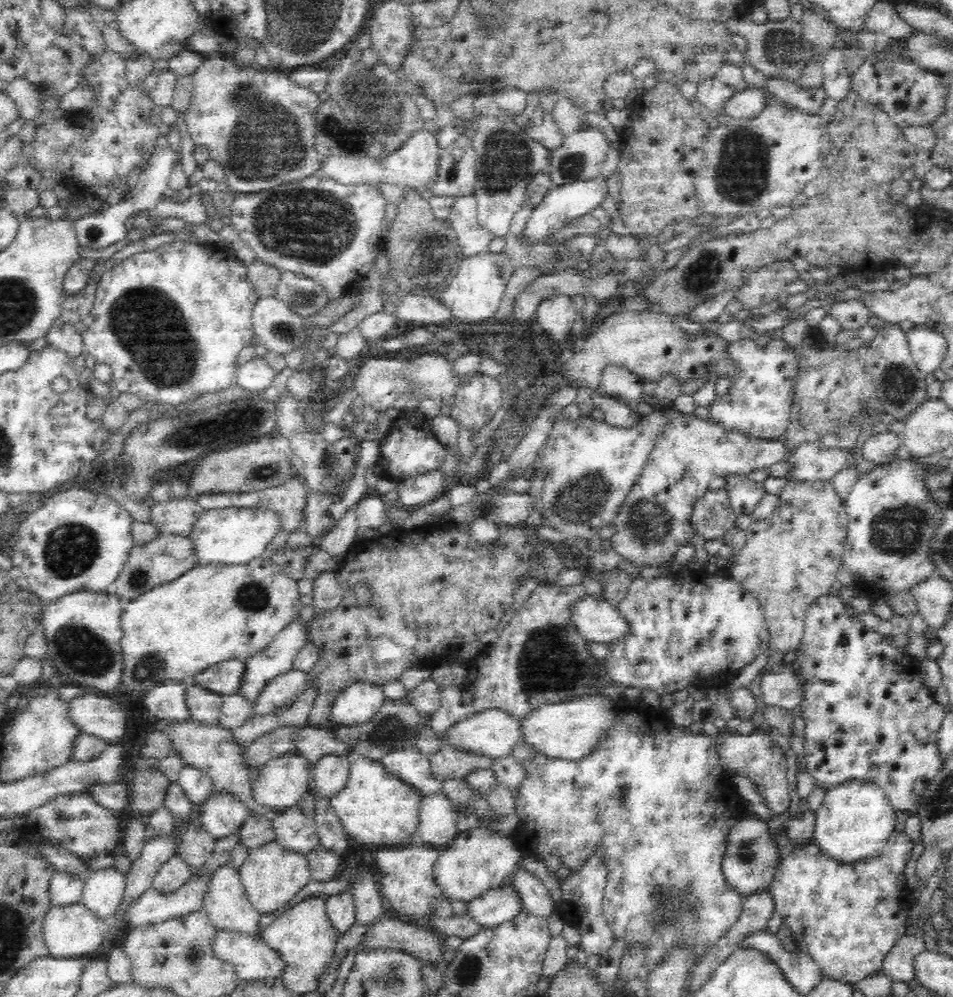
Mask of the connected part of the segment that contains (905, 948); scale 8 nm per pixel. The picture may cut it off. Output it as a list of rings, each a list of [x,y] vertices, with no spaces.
[[[903,934],[884,954],[876,974],[884,975],[892,981],[910,980],[911,958],[925,948],[923,944],[915,935]]]

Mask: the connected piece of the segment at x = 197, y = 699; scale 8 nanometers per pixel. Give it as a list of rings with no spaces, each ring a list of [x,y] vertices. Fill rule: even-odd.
[[[186,688],[183,698],[188,707],[188,716],[194,723],[204,727],[217,724],[222,704],[219,695],[200,688]]]

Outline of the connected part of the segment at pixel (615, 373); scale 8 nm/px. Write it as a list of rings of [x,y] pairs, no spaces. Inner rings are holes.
[[[609,368],[603,376],[605,390],[622,401],[641,400],[645,397],[644,386],[647,379],[624,368]]]

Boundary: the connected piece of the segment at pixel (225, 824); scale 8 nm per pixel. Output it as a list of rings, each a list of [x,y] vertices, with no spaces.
[[[220,791],[203,806],[199,820],[211,835],[218,838],[234,835],[249,815],[250,810],[239,796],[232,791]]]

